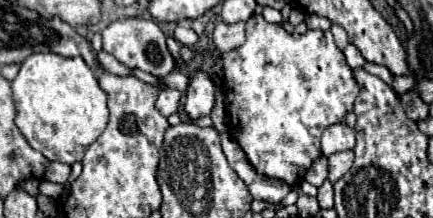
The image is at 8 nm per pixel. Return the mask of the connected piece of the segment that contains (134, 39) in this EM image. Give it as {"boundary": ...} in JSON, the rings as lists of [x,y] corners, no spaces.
{"boundary":[[[142,17],[118,19],[102,31],[102,41],[104,41],[104,45],[102,45],[104,51],[114,55],[126,67],[138,67],[152,75],[166,75],[174,69],[174,59],[166,49],[166,37],[152,19],[150,21],[142,19]]]}

